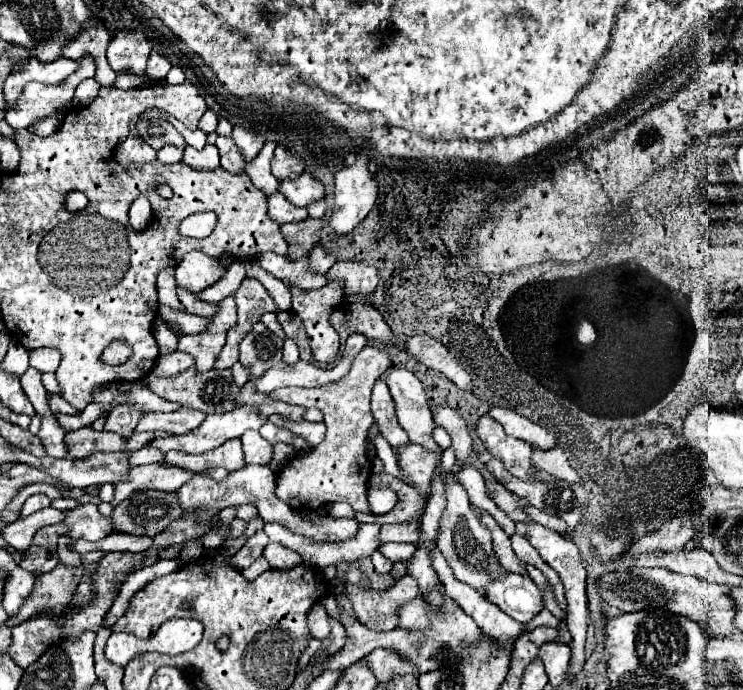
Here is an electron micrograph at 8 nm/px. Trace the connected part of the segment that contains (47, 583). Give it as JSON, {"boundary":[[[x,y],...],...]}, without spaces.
{"boundary":[[[57,564],[51,572],[39,574],[35,578],[35,586],[33,592],[29,594],[29,600],[25,600],[25,604],[19,608],[17,614],[9,616],[7,620],[9,628],[19,626],[25,620],[31,620],[45,612],[59,616],[71,602],[81,576],[83,576],[81,566],[65,566],[65,564]]]}

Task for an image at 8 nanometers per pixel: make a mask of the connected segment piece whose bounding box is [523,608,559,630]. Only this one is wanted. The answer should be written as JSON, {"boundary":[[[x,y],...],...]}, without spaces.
{"boundary":[[[543,608],[543,610],[539,612],[539,616],[537,616],[535,620],[531,620],[531,622],[523,624],[523,628],[525,628],[525,630],[533,630],[533,628],[537,628],[537,626],[557,626],[557,624],[559,624],[559,618],[555,618],[547,608]]]}

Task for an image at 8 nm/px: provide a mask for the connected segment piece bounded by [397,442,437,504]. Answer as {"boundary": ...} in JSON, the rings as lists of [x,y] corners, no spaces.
{"boundary":[[[405,444],[399,448],[397,452],[397,464],[405,476],[405,484],[413,486],[419,496],[425,500],[429,500],[429,492],[431,492],[431,476],[437,464],[437,456],[433,456],[431,452],[425,452],[419,444]]]}

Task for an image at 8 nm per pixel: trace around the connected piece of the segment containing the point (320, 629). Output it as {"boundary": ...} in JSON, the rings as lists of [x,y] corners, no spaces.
{"boundary":[[[313,604],[309,614],[307,614],[307,624],[309,624],[309,630],[315,638],[323,640],[323,636],[329,634],[329,622],[327,622],[327,612],[321,604]]]}

